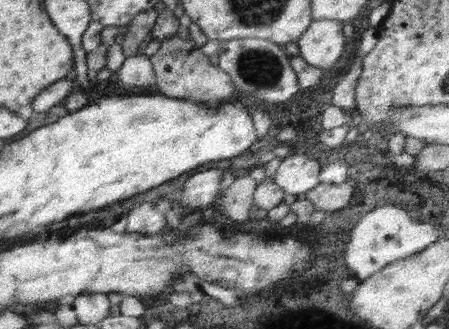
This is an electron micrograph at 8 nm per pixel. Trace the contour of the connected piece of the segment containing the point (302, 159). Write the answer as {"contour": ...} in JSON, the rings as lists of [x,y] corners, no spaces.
{"contour":[[[293,154],[281,160],[272,179],[284,193],[302,197],[302,192],[308,193],[319,185],[321,170],[316,154]]]}

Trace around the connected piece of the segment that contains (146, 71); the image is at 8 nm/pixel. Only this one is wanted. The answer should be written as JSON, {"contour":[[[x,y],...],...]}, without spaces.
{"contour":[[[148,54],[127,58],[118,74],[118,79],[123,81],[126,88],[144,88],[146,90],[146,88],[152,88],[154,84],[157,84],[157,72],[153,60]]]}

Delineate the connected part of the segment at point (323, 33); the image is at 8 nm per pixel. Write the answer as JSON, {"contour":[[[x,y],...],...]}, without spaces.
{"contour":[[[336,20],[316,21],[306,30],[302,37],[296,41],[299,46],[299,55],[312,66],[320,68],[330,68],[332,64],[338,62],[338,58],[342,56],[344,44],[346,44],[346,36],[342,34],[342,24]]]}

